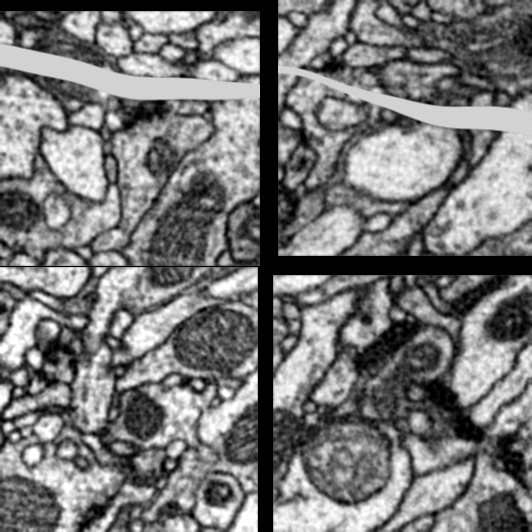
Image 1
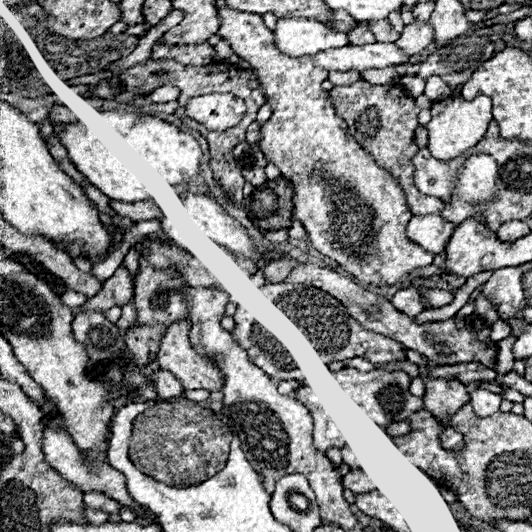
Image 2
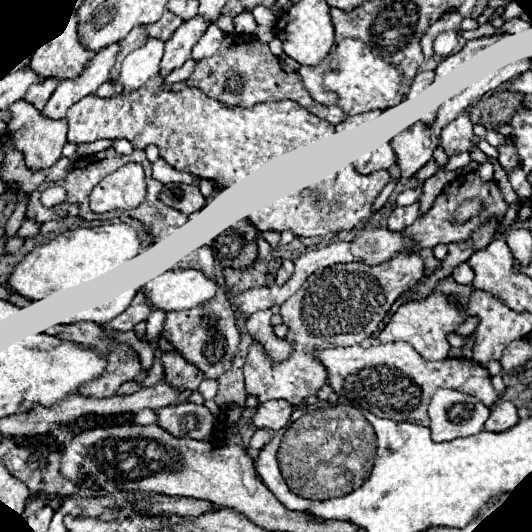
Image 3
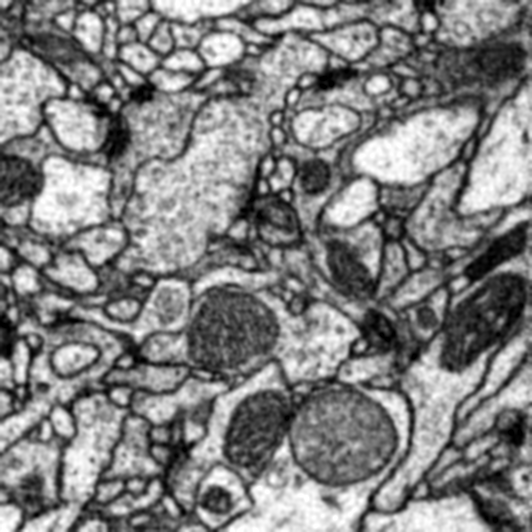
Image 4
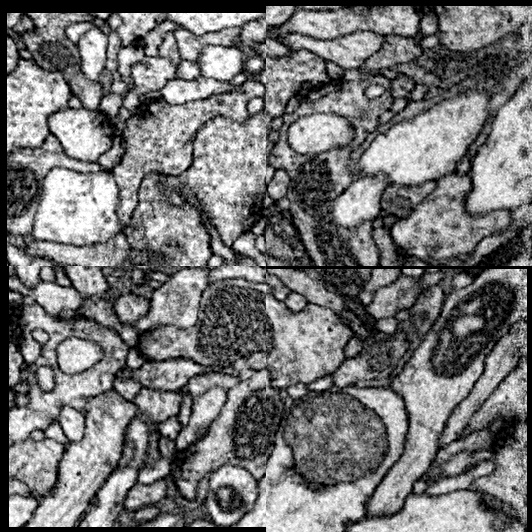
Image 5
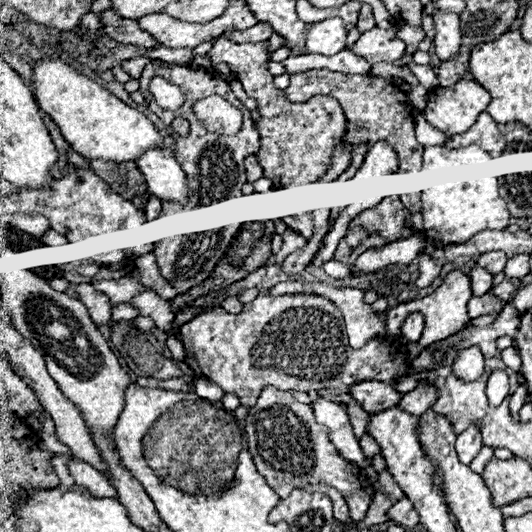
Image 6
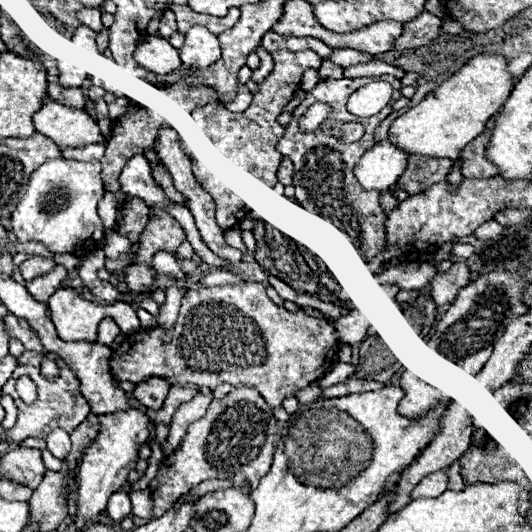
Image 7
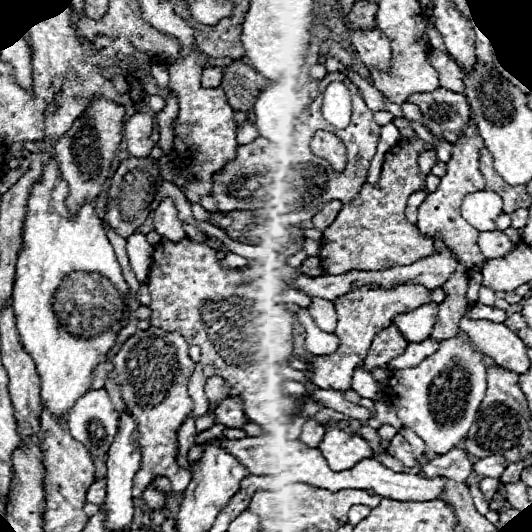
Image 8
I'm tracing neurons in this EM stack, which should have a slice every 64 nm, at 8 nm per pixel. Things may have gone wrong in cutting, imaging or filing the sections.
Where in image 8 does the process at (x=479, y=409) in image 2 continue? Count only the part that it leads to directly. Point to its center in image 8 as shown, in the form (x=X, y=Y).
(x=244, y=525)

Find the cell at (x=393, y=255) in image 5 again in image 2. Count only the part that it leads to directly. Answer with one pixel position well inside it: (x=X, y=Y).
(x=116, y=292)

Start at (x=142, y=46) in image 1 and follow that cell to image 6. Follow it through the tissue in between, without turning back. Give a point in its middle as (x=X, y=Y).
(x=365, y=22)

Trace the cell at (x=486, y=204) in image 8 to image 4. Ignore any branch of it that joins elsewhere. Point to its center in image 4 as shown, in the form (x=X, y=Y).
(x=220, y=50)

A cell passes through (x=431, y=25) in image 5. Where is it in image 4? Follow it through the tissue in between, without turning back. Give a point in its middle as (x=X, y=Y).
(x=429, y=22)

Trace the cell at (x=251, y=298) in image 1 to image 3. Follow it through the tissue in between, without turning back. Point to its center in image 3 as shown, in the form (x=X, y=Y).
(x=282, y=277)

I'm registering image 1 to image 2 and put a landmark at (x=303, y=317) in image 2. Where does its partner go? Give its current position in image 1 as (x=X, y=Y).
(x=222, y=337)

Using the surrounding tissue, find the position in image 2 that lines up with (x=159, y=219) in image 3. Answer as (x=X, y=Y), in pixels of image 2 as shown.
(x=223, y=165)

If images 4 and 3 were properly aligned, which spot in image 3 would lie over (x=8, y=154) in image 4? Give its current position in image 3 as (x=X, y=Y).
(x=379, y=4)

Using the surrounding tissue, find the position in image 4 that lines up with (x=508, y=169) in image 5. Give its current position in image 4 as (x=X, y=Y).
(x=509, y=164)

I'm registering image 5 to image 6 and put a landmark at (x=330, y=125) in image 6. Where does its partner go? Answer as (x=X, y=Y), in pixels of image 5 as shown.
(x=205, y=149)

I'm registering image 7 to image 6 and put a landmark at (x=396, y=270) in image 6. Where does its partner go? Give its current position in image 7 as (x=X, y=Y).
(x=129, y=269)

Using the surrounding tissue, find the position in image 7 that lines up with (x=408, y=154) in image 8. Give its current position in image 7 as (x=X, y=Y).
(x=282, y=74)

